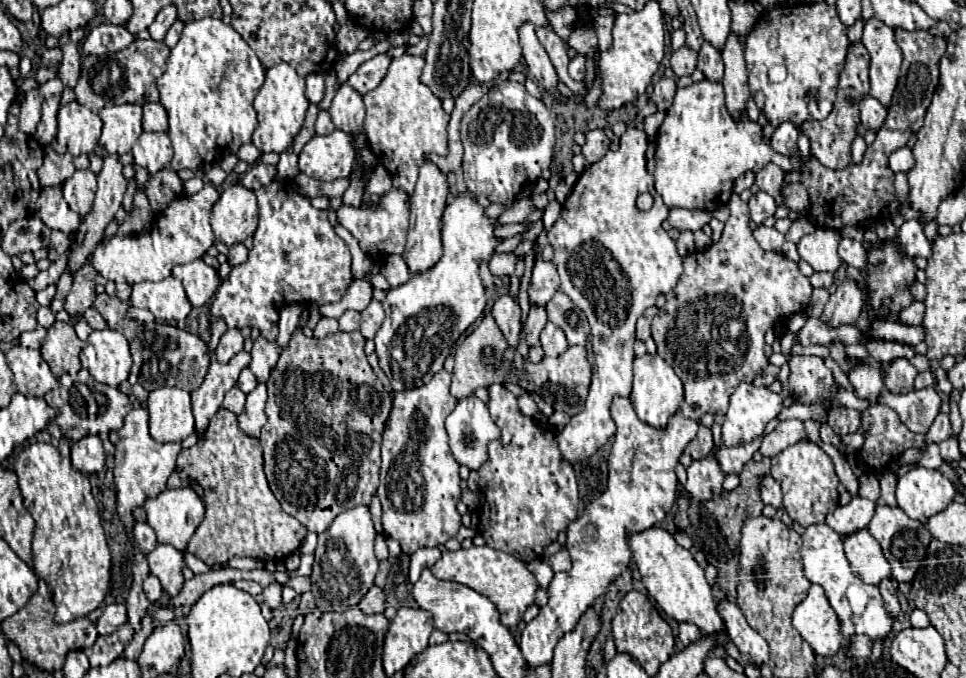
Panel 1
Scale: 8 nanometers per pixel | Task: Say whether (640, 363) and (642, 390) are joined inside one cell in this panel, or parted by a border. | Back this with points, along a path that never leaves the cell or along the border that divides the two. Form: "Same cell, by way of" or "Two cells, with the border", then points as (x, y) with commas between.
Same cell, by way of (647, 377)

